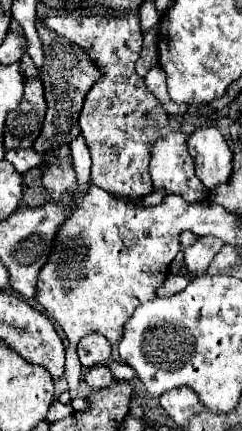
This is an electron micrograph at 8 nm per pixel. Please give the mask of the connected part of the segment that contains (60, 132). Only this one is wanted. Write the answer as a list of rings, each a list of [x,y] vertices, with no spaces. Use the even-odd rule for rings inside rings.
[[[37,19],[37,31],[45,45],[45,65],[41,69],[41,81],[45,85],[47,115],[43,121],[41,135],[35,139],[33,149],[37,153],[49,153],[49,151],[59,149],[61,145],[67,145],[69,141],[73,141],[79,135],[79,113],[83,109],[85,95],[103,77],[103,71],[91,57],[87,57],[87,51],[83,51],[79,45],[67,41],[65,37],[51,33],[51,29],[43,27],[39,19]]]

